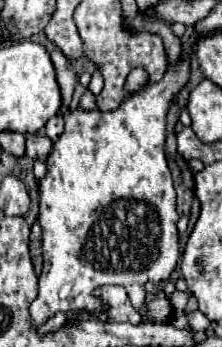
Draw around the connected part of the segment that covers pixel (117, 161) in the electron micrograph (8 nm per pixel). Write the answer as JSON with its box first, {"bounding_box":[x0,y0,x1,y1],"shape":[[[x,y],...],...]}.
{"bounding_box":[29,54,189,328],"shape":[[[183,54],[183,60],[179,62],[179,64],[175,64],[175,66],[169,66],[169,70],[167,70],[167,74],[163,76],[163,80],[161,82],[157,82],[157,84],[149,84],[149,86],[145,86],[145,90],[141,90],[141,92],[137,92],[137,94],[133,94],[133,98],[129,98],[127,102],[123,102],[117,110],[113,110],[113,112],[101,112],[101,110],[91,110],[91,112],[83,112],[83,110],[69,110],[63,118],[65,118],[65,130],[63,130],[63,134],[59,136],[59,140],[55,142],[55,146],[53,146],[53,150],[51,150],[51,154],[49,154],[49,158],[47,158],[47,176],[39,182],[39,224],[41,224],[41,228],[43,228],[43,272],[41,272],[41,276],[39,276],[39,294],[37,294],[37,298],[31,302],[31,306],[29,306],[29,318],[31,318],[31,324],[33,324],[33,328],[39,328],[41,324],[45,324],[51,316],[55,316],[57,312],[73,312],[73,310],[79,310],[79,308],[87,308],[87,310],[95,310],[95,308],[99,308],[99,306],[103,306],[95,296],[93,296],[93,290],[95,288],[99,288],[99,286],[105,286],[105,284],[119,284],[119,286],[125,286],[125,290],[127,290],[127,294],[129,294],[129,298],[131,298],[131,302],[133,302],[133,306],[137,308],[137,310],[143,310],[143,306],[145,306],[145,282],[147,280],[151,280],[151,282],[165,282],[165,280],[169,280],[169,276],[171,276],[171,272],[173,272],[173,268],[175,268],[175,264],[177,264],[177,260],[179,260],[179,236],[177,236],[177,220],[179,220],[179,214],[177,214],[177,210],[175,210],[175,188],[173,188],[173,180],[171,180],[171,172],[169,172],[169,168],[167,168],[167,160],[165,160],[165,150],[163,150],[163,144],[165,144],[165,118],[167,118],[167,110],[169,110],[169,104],[171,104],[171,100],[173,100],[173,96],[175,94],[179,94],[179,90],[183,88],[183,84],[187,82],[187,78],[189,78],[189,62],[185,60],[185,54]]]}

